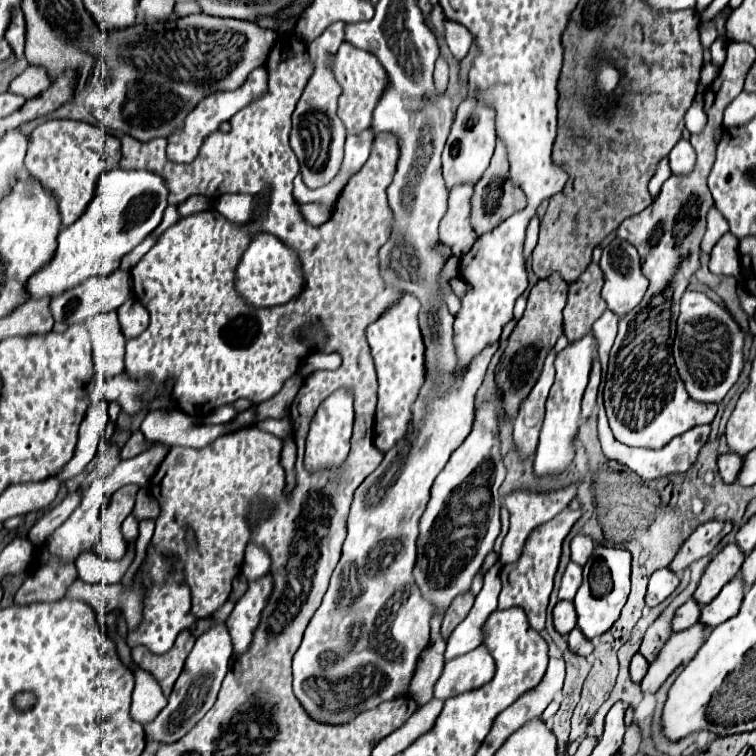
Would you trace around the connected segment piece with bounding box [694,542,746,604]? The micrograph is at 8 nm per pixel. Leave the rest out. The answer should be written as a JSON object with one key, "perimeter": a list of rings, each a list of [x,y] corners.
{"perimeter":[[[736,542],[726,544],[714,558],[712,562],[706,566],[702,580],[694,592],[694,598],[698,604],[708,604],[712,602],[712,598],[722,590],[722,586],[726,582],[730,582],[742,568],[744,564],[744,554],[740,554],[740,548],[736,546]]]}

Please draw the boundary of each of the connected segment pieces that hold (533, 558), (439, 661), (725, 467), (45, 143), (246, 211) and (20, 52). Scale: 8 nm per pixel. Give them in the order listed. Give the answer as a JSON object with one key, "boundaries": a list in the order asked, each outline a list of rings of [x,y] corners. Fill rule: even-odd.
{"boundaries":[[[[562,510],[560,514],[556,514],[552,520],[544,522],[544,526],[538,526],[536,530],[532,530],[528,542],[524,544],[522,556],[512,562],[502,566],[500,570],[500,578],[502,578],[502,592],[498,598],[498,608],[512,608],[512,606],[520,606],[524,608],[528,622],[534,630],[544,630],[544,622],[546,622],[546,608],[548,606],[548,598],[554,586],[554,574],[558,568],[558,560],[560,560],[560,552],[562,552],[562,540],[566,538],[566,534],[570,532],[572,524],[580,518],[580,510],[572,512],[572,510]]],[[[490,404],[478,408],[476,422],[468,438],[456,448],[448,464],[436,478],[430,494],[430,502],[420,518],[420,538],[416,542],[418,556],[414,566],[414,580],[420,586],[424,598],[428,598],[436,612],[430,622],[430,645],[424,649],[416,666],[416,684],[410,684],[410,694],[418,704],[432,698],[432,686],[442,674],[445,665],[446,640],[441,637],[442,616],[452,600],[470,590],[472,578],[478,574],[484,558],[494,548],[494,540],[500,532],[500,496],[498,488],[504,480],[504,464],[498,448],[498,420],[496,410]]],[[[726,452],[726,454],[718,456],[718,472],[720,472],[720,476],[722,476],[722,480],[726,484],[732,484],[736,480],[740,464],[742,464],[742,456],[740,454]]],[[[46,120],[32,132],[32,142],[26,154],[26,168],[58,196],[62,226],[68,226],[76,222],[92,202],[100,174],[116,168],[120,156],[120,140],[94,124],[78,120]]],[[[234,193],[222,194],[216,202],[214,208],[232,224],[242,224],[244,220],[250,218],[252,202],[254,198],[250,194]]],[[[14,10],[14,18],[8,26],[8,32],[4,36],[8,40],[8,44],[12,46],[16,58],[24,58],[24,46],[26,46],[26,22],[24,22],[24,14],[22,10]]]]}

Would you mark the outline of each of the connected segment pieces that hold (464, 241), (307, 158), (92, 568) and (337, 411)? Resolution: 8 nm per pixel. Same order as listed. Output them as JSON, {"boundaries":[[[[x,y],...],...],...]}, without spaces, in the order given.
{"boundaries":[[[[462,184],[449,192],[448,210],[439,225],[440,240],[450,247],[451,254],[460,258],[476,240],[470,226],[470,196],[472,186]]],[[[334,22],[328,26],[314,42],[308,44],[308,54],[314,64],[314,74],[310,76],[296,110],[292,114],[292,132],[290,132],[290,146],[300,160],[300,172],[304,184],[308,188],[320,188],[334,178],[342,162],[342,148],[346,140],[346,128],[342,120],[336,116],[336,100],[340,94],[340,86],[334,80],[334,74],[328,66],[328,54],[334,54],[338,46],[344,42],[344,22]]],[[[128,548],[126,556],[118,562],[106,562],[104,558],[96,556],[94,550],[86,550],[78,560],[76,560],[76,568],[78,568],[78,576],[84,582],[94,582],[94,584],[114,584],[120,582],[122,576],[126,574],[128,566],[132,564],[136,556],[136,548]]],[[[336,390],[320,404],[318,418],[312,418],[308,432],[308,464],[312,464],[314,470],[326,470],[332,464],[344,464],[344,458],[348,458],[350,450],[352,422],[354,410],[352,410],[352,394],[348,394],[348,390]]]]}

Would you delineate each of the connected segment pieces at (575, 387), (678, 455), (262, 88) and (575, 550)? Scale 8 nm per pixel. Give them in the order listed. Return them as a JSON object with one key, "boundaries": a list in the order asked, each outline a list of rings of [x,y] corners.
{"boundaries":[[[[592,334],[568,344],[556,356],[556,380],[550,390],[546,402],[546,418],[542,426],[542,442],[538,444],[536,458],[534,458],[534,474],[536,476],[558,476],[562,474],[574,460],[574,438],[578,434],[578,420],[580,420],[580,400],[584,388],[588,384],[588,374],[592,368],[592,360],[596,356],[596,340]]],[[[606,414],[598,416],[598,434],[600,434],[600,442],[602,442],[602,450],[606,454],[608,460],[618,460],[620,464],[628,466],[630,470],[634,470],[640,478],[650,480],[650,478],[658,478],[658,476],[666,476],[666,474],[676,474],[676,472],[686,472],[692,462],[696,460],[698,450],[706,444],[708,434],[710,434],[710,426],[696,426],[692,430],[688,430],[688,434],[676,436],[672,438],[672,442],[668,442],[662,450],[648,450],[648,448],[632,448],[626,446],[622,442],[618,442],[612,434],[612,430],[606,426]]],[[[258,66],[250,76],[248,82],[240,88],[236,88],[234,92],[218,92],[218,94],[210,94],[208,98],[204,98],[184,120],[184,128],[176,130],[174,134],[168,136],[168,158],[174,162],[192,162],[204,142],[204,138],[208,138],[214,130],[218,130],[218,126],[239,112],[242,108],[248,106],[252,100],[260,98],[262,94],[266,94],[266,70],[264,66]]],[[[576,534],[570,542],[570,550],[572,550],[572,560],[580,566],[586,564],[586,560],[592,556],[592,550],[594,550],[594,542],[590,536],[586,534]]]]}

